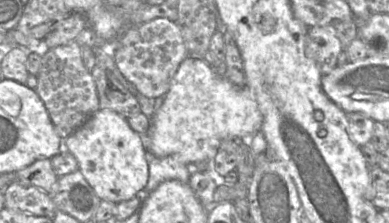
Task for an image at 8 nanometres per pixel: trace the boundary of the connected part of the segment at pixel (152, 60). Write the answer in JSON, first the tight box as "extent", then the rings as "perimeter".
{"extent":[115,18,189,98],"perimeter":[[[157,18],[138,26],[126,26],[115,44],[115,63],[122,75],[145,97],[163,98],[180,64],[189,57],[175,22]]]}

